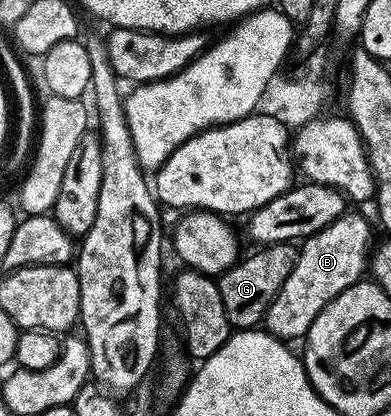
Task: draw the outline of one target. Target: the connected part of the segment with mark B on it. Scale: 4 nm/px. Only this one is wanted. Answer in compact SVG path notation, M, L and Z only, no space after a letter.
M345 211L341 217L334 219L334 223L312 237L305 237L296 255L296 265L290 275L286 275L282 291L278 291L274 303L270 303L266 311L263 328L285 343L292 343L295 337L307 338L308 329L319 313L335 297L342 295L342 291L346 291L365 276L370 265L371 241L371 223L362 214L352 211Z

